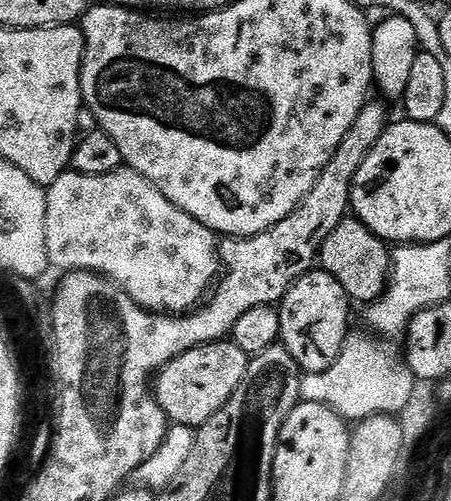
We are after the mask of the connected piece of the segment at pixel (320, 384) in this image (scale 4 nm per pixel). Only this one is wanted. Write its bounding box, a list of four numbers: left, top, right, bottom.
[301,328,415,424]

